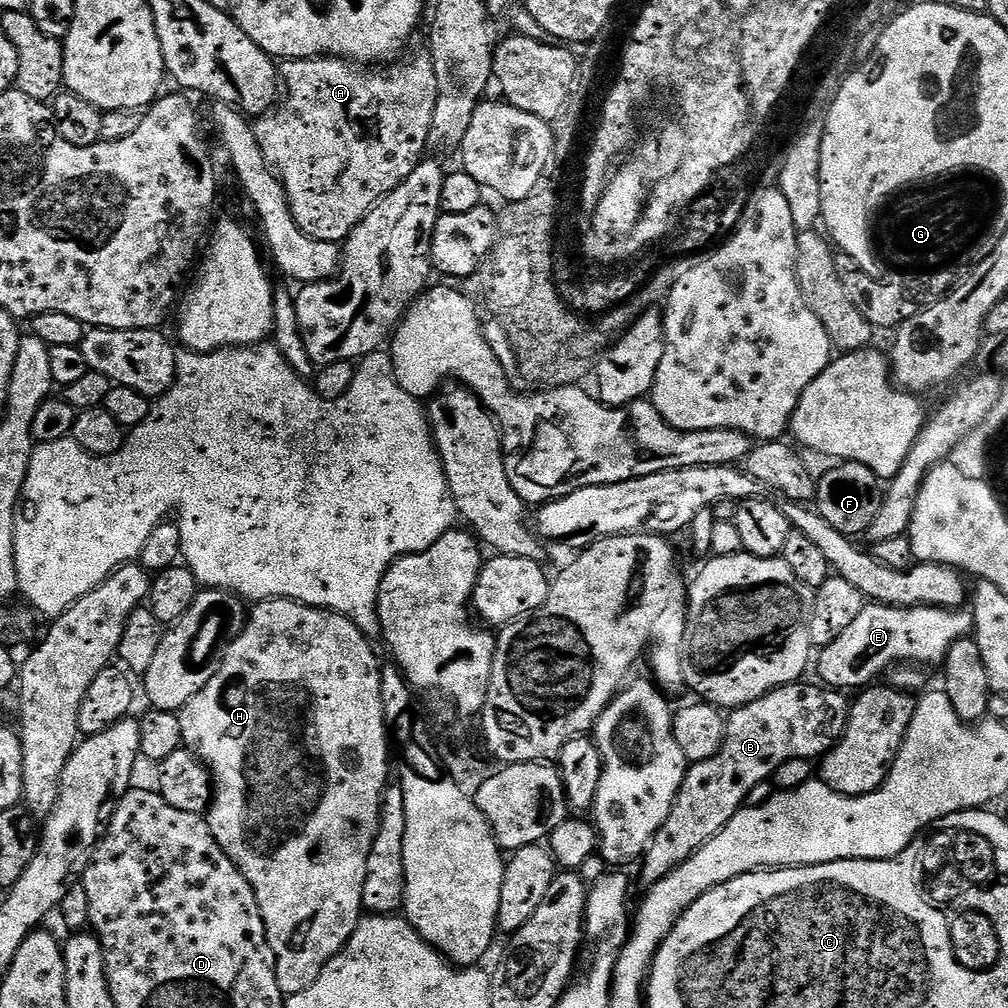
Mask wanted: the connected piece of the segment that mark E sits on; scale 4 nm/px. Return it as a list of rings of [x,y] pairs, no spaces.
[[[869,603],[850,622],[850,627],[838,634],[830,646],[819,653],[820,676],[832,690],[863,690],[893,666],[943,665],[951,647],[960,639],[971,637],[974,616],[960,608],[893,608],[891,604]]]

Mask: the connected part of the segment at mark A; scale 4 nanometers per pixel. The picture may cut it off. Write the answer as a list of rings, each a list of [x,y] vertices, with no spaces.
[[[428,54],[423,56],[412,56],[409,60],[401,59],[399,62],[389,63],[387,66],[365,66],[362,64],[354,64],[351,60],[341,60],[339,56],[315,56],[314,58],[306,58],[305,60],[286,60],[279,65],[278,75],[282,81],[282,99],[277,103],[276,107],[271,112],[264,113],[263,116],[259,117],[255,121],[254,127],[256,129],[256,137],[258,138],[258,146],[262,150],[262,154],[266,158],[266,162],[271,164],[276,175],[280,177],[280,180],[284,184],[284,189],[288,195],[288,205],[292,211],[292,217],[298,222],[298,226],[308,235],[310,238],[315,240],[325,240],[331,244],[340,244],[341,242],[348,239],[348,235],[356,229],[362,222],[362,218],[366,218],[366,214],[370,211],[379,200],[384,199],[385,196],[389,196],[391,192],[395,190],[397,186],[403,182],[406,178],[410,178],[410,174],[418,165],[421,160],[425,159],[426,149],[428,145],[428,135],[430,134],[431,123],[434,120],[435,103],[438,102],[438,78],[435,77],[435,64],[432,61],[432,57]]]

